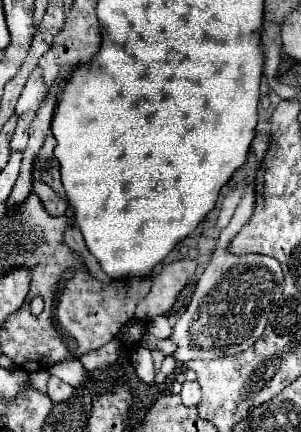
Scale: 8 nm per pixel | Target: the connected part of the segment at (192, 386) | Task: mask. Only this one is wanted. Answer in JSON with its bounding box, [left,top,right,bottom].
[181,381,201,405]

